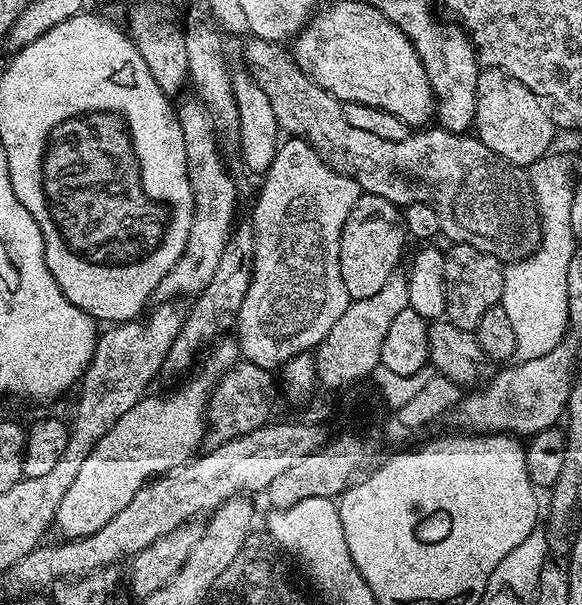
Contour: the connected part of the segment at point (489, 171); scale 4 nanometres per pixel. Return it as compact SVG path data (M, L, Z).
M250 36L248 40L245 45L244 68L253 81L259 83L259 91L267 95L271 111L275 111L277 128L282 134L304 139L319 155L319 159L326 161L335 171L355 179L366 193L379 195L399 207L411 203L427 203L427 207L439 215L441 233L449 236L450 242L470 245L497 257L503 263L523 261L537 250L541 242L541 220L529 174L522 166L497 157L495 151L491 151L491 147L483 144L476 135L429 127L424 131L410 132L407 139L392 141L379 139L379 135L370 135L359 127L351 127L351 123L347 123L345 105L310 79L294 63L292 52L284 44L255 36Z

